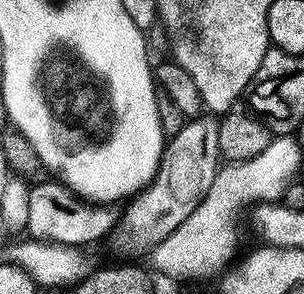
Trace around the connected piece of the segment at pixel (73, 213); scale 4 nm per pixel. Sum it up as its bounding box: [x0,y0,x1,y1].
[25,181,119,248]

